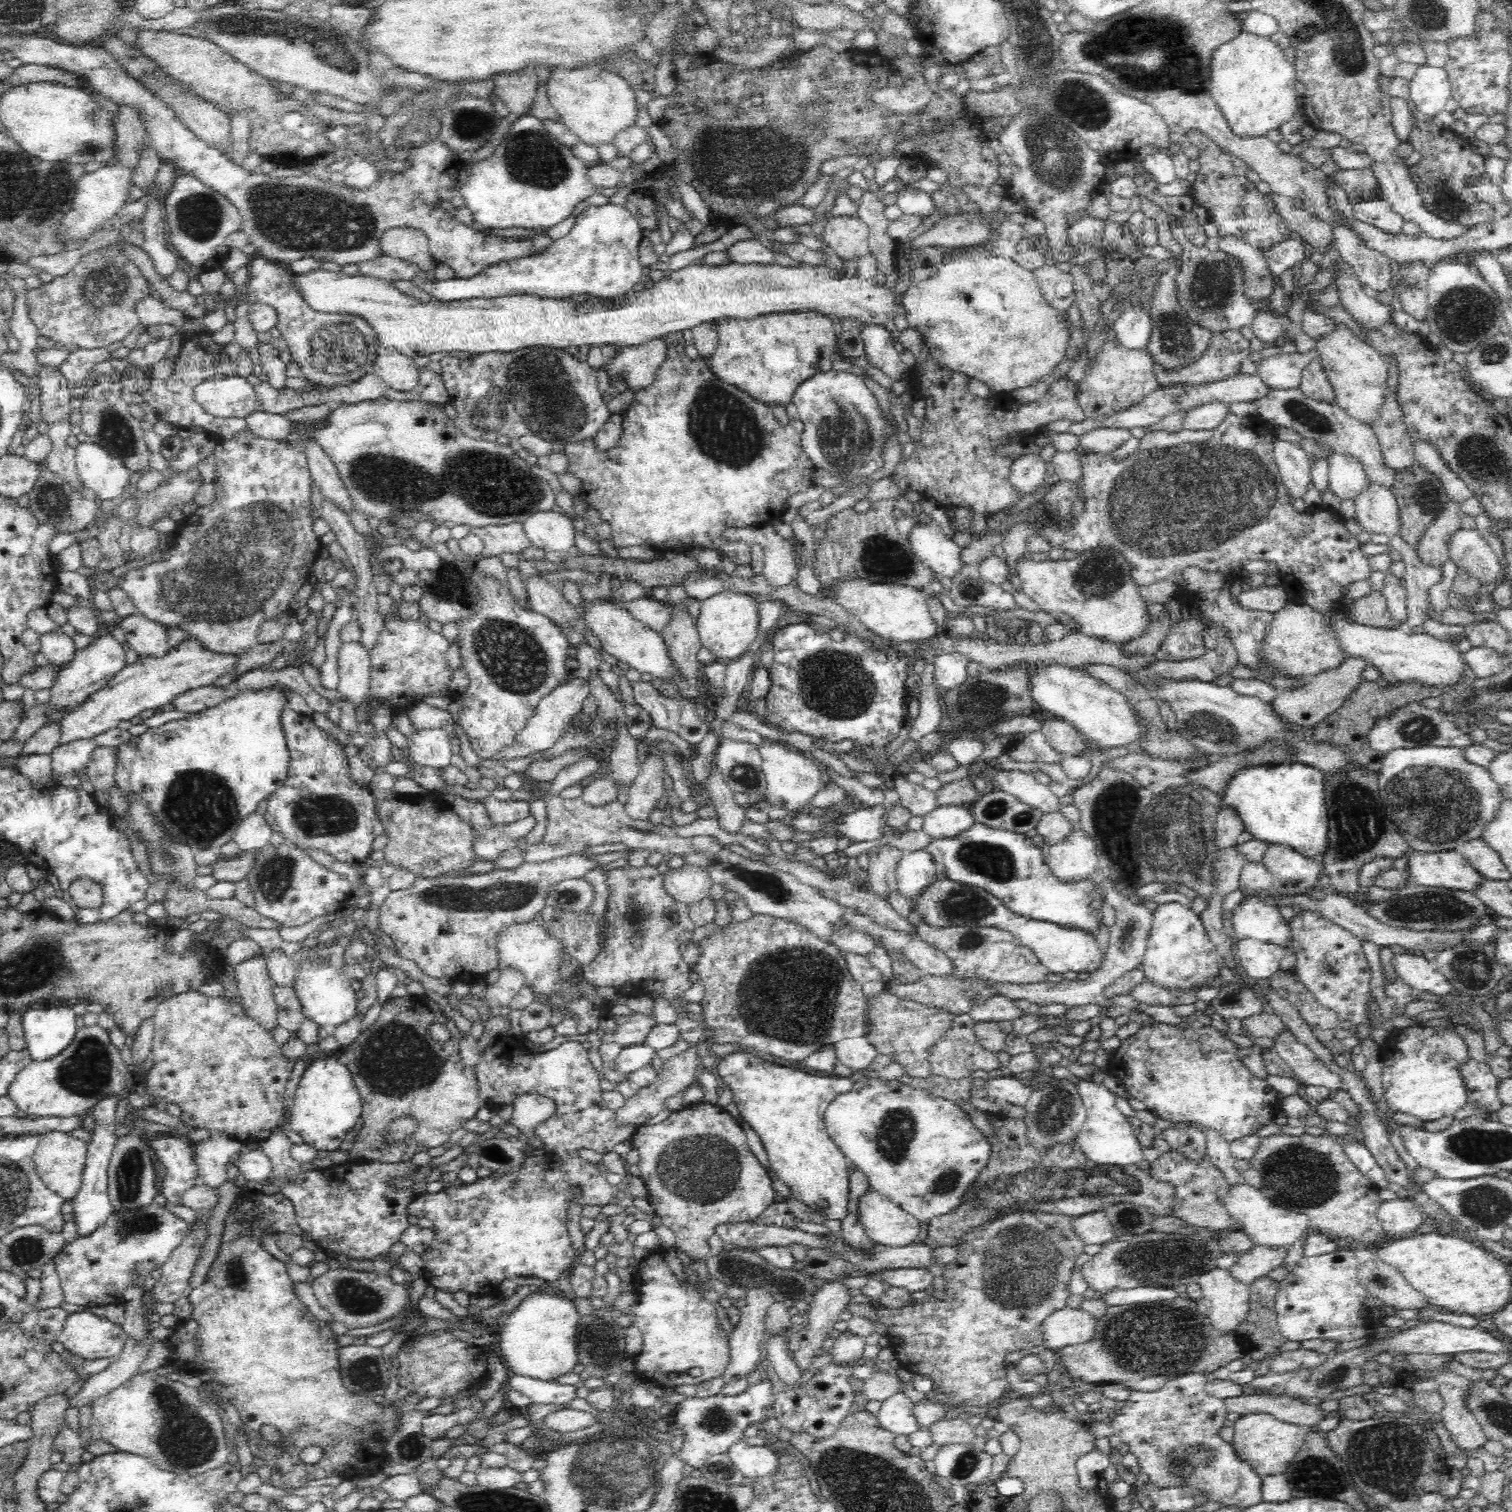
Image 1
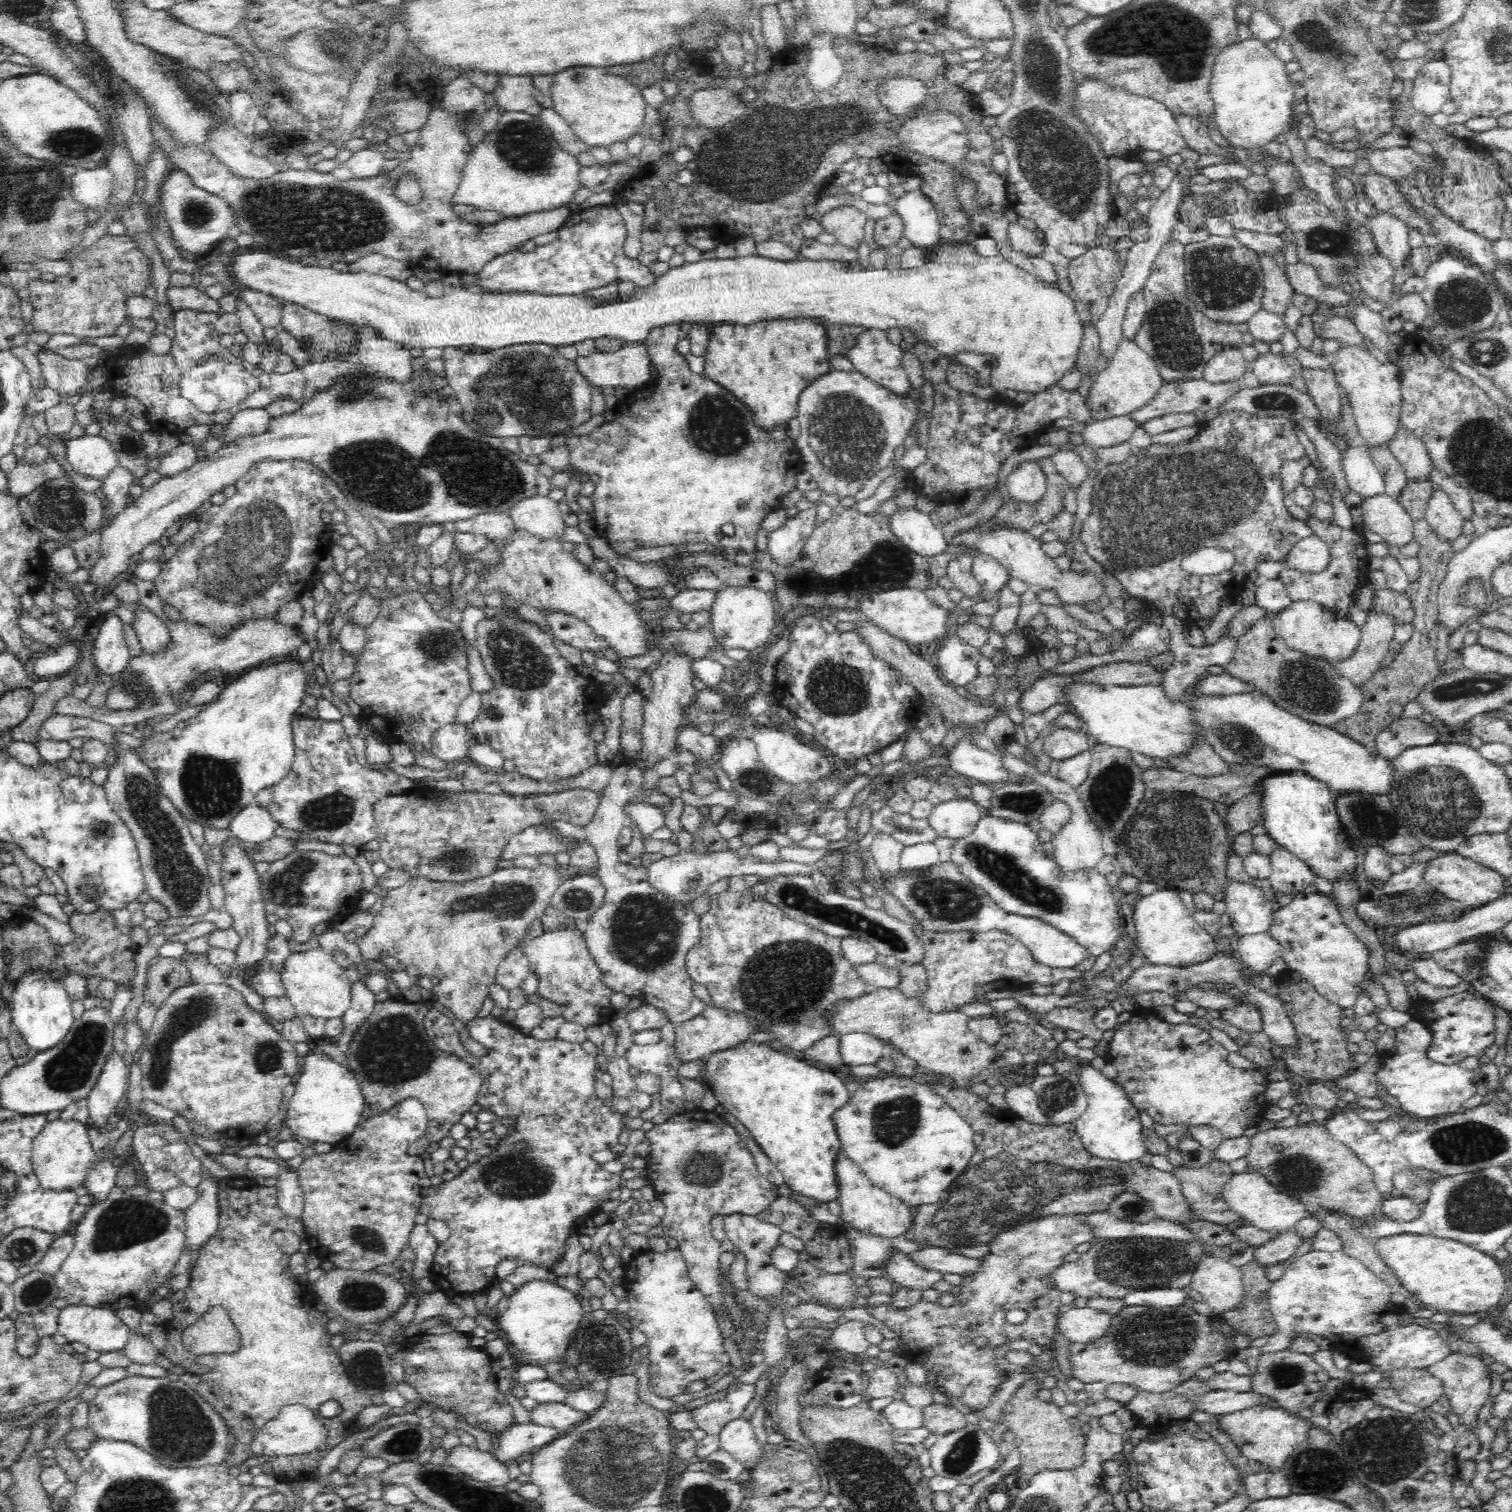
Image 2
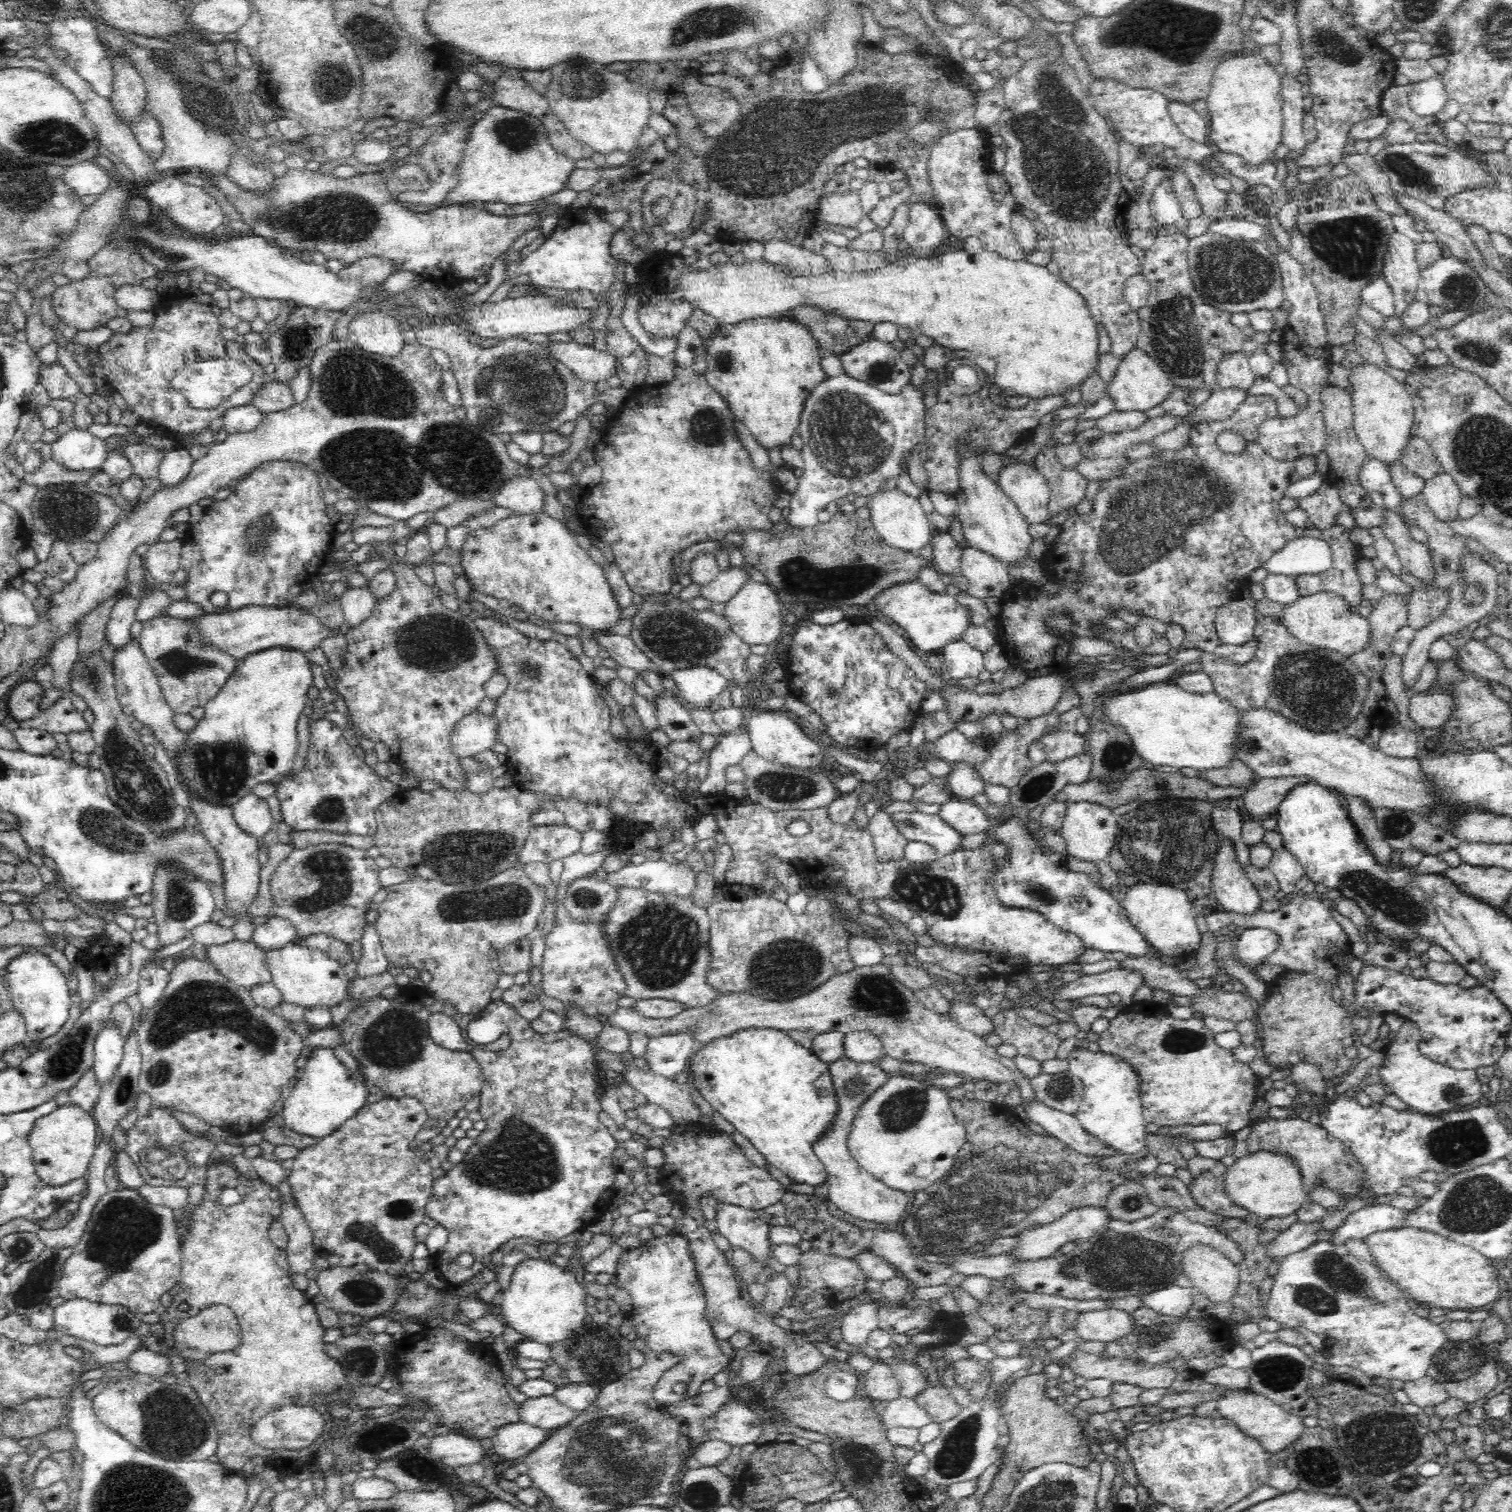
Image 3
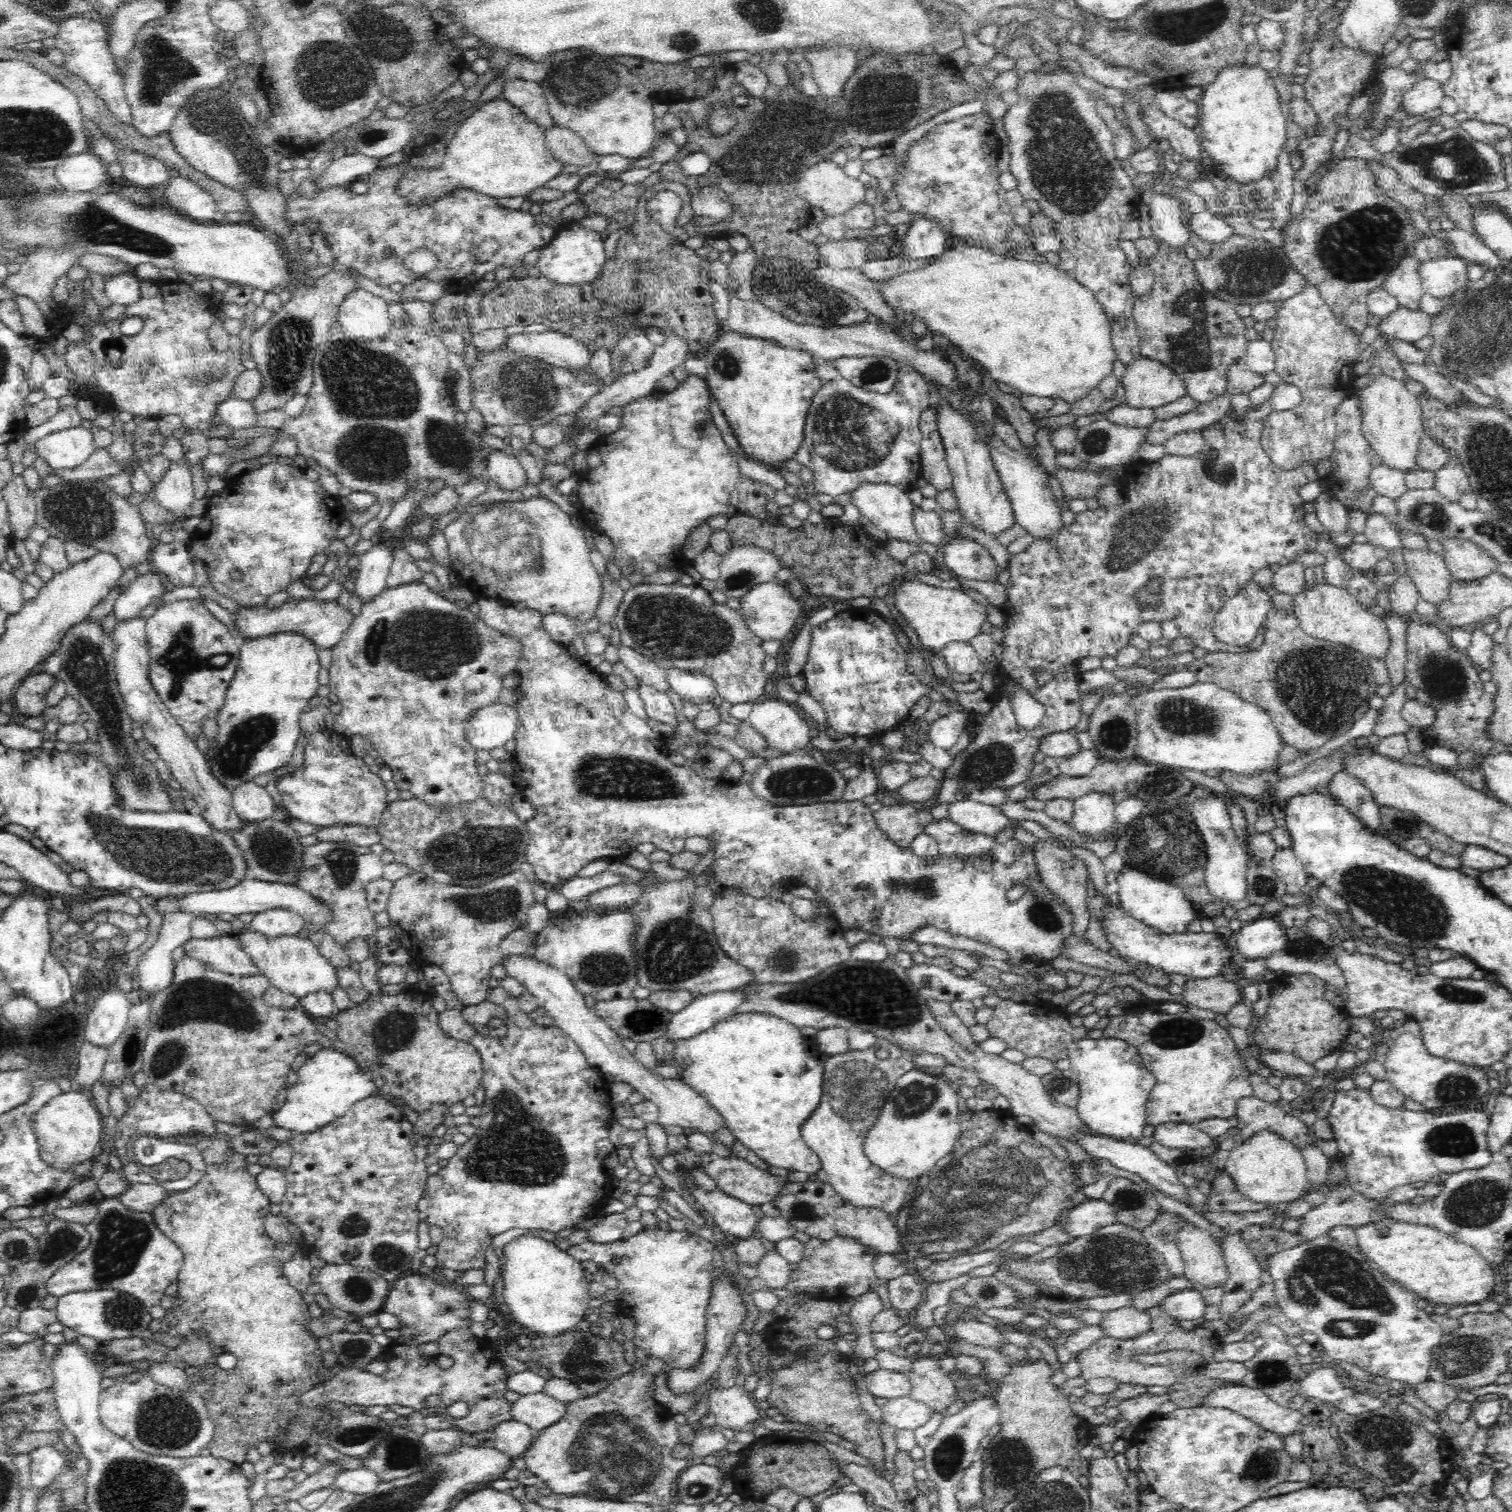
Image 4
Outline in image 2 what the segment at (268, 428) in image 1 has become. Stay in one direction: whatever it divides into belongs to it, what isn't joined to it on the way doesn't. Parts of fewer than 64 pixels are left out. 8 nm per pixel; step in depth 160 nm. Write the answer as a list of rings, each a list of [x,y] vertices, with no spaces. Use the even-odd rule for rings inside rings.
[[[240,408],[225,429],[226,442],[233,441],[236,437],[260,436],[268,432],[272,415],[264,408]]]

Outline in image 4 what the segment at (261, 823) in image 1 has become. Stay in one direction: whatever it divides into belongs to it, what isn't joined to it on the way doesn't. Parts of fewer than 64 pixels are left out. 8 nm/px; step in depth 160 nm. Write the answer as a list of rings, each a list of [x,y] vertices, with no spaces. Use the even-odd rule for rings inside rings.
[[[254,781],[238,786],[232,793],[232,800],[243,824],[258,824],[270,820],[276,810],[276,803],[270,794]]]

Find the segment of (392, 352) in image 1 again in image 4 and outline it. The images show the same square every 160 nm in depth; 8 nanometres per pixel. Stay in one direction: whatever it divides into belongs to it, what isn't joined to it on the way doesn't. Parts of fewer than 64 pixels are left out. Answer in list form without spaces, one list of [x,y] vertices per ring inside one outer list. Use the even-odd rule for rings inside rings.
[[[358,288],[340,306],[338,325],[356,341],[384,342],[392,329],[388,302]]]

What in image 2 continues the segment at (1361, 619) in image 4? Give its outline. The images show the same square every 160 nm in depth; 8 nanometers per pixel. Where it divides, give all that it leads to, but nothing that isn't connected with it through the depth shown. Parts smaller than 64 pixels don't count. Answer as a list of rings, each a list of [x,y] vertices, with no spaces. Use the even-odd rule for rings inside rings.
[[[1293,601],[1272,620],[1277,638],[1282,639],[1288,649],[1332,665],[1350,658],[1361,638],[1361,627],[1352,620],[1334,615],[1334,612],[1311,601]]]

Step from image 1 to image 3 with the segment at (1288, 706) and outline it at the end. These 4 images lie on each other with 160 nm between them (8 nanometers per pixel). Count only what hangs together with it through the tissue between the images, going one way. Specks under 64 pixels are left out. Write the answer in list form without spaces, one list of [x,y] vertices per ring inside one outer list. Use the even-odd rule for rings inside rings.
[[[1399,594],[1385,595],[1376,605],[1373,605],[1374,610],[1370,612],[1367,617],[1370,623],[1370,641],[1368,646],[1360,652],[1350,656],[1350,662],[1360,672],[1364,672],[1365,677],[1376,682],[1381,683],[1381,678],[1389,659],[1393,656],[1392,646],[1395,641],[1395,635],[1407,625],[1408,609],[1402,605],[1402,597]]]

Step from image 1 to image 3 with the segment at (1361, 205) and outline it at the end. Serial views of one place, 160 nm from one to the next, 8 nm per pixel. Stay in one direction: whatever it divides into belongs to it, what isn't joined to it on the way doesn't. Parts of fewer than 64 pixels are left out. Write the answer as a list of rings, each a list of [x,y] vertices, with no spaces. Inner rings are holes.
[[[1394,230],[1387,240],[1382,273],[1394,295],[1393,316],[1400,318],[1410,302],[1415,300],[1421,269],[1415,258],[1416,244],[1412,238]]]

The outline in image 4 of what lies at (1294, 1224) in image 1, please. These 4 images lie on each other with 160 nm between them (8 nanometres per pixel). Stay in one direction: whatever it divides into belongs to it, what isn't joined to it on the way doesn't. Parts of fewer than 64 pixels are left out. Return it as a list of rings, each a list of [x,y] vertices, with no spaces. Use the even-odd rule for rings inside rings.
[[[1265,1131],[1240,1145],[1229,1144],[1229,1150],[1230,1156],[1222,1164],[1234,1180],[1235,1189],[1246,1201],[1283,1207],[1304,1199],[1310,1189],[1303,1154],[1274,1133]]]

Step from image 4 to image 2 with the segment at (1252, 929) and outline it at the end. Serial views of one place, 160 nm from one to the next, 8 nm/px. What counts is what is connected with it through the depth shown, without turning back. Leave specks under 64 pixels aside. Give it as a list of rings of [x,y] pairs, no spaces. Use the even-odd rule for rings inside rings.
[[[1270,934],[1235,938],[1237,958],[1253,974],[1264,974],[1281,956],[1282,945]]]

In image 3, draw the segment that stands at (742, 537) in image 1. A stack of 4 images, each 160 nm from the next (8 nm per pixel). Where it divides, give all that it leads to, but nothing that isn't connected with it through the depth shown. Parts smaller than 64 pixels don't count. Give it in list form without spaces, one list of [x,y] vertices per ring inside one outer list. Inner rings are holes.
[[[848,373],[822,379],[803,402],[798,433],[802,437],[801,456],[805,467],[798,473],[798,487],[792,494],[788,526],[793,530],[812,528],[818,522],[818,512],[826,504],[844,498],[848,494],[872,496],[882,488],[886,480],[897,479],[908,470],[904,463],[906,454],[925,438],[924,392],[908,382],[901,394],[889,394],[879,390],[862,379],[854,378]]]

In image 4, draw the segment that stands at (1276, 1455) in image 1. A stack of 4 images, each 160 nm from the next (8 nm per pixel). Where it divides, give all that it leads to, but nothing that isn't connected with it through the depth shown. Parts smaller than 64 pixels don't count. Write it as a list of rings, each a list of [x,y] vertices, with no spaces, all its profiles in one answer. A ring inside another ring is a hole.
[[[1230,1384],[1228,1386],[1222,1386],[1222,1388],[1214,1389],[1204,1399],[1201,1406],[1232,1410],[1232,1412],[1251,1420],[1254,1424],[1257,1424],[1259,1428],[1267,1430],[1267,1432],[1275,1434],[1275,1436],[1279,1436],[1282,1439],[1290,1436],[1294,1430],[1300,1428],[1301,1420],[1304,1418],[1301,1412],[1290,1410],[1289,1408],[1282,1408],[1282,1406],[1276,1404],[1273,1400],[1270,1400],[1262,1390],[1240,1384]]]

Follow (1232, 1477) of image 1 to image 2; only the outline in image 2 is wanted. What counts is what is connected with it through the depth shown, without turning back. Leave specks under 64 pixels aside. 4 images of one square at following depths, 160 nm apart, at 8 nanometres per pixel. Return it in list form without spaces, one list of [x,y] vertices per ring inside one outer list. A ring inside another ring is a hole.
[[[1194,1375],[1185,1378],[1182,1382],[1179,1382],[1176,1386],[1173,1386],[1166,1392],[1160,1394],[1138,1391],[1134,1398],[1131,1398],[1126,1404],[1126,1410],[1132,1412],[1132,1416],[1136,1418],[1136,1422],[1140,1426],[1144,1426],[1146,1430],[1150,1430],[1149,1437],[1158,1438],[1165,1435],[1164,1430],[1178,1424],[1178,1422],[1186,1422],[1186,1420],[1192,1420],[1194,1414],[1198,1412],[1198,1403],[1196,1400],[1206,1396],[1211,1390],[1209,1387],[1201,1383]]]

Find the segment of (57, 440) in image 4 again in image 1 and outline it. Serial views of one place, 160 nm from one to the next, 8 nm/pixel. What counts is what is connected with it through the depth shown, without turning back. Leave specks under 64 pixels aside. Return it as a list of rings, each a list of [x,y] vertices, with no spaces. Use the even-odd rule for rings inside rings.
[[[91,442],[80,443],[75,459],[82,486],[94,490],[98,498],[118,499],[128,490],[133,472],[121,458],[111,456],[106,448]]]

